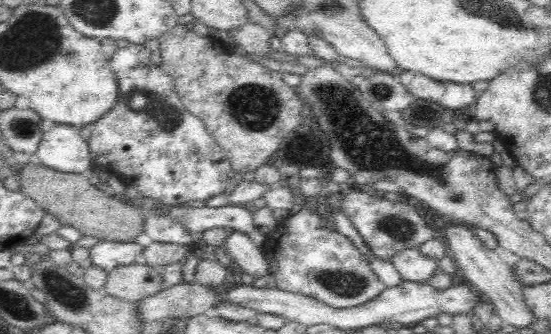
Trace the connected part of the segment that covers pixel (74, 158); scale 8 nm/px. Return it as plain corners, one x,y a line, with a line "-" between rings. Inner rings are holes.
56,124
45,131
34,159
57,172
83,175
97,172
97,168
91,163
87,141
79,135
78,127
73,125

